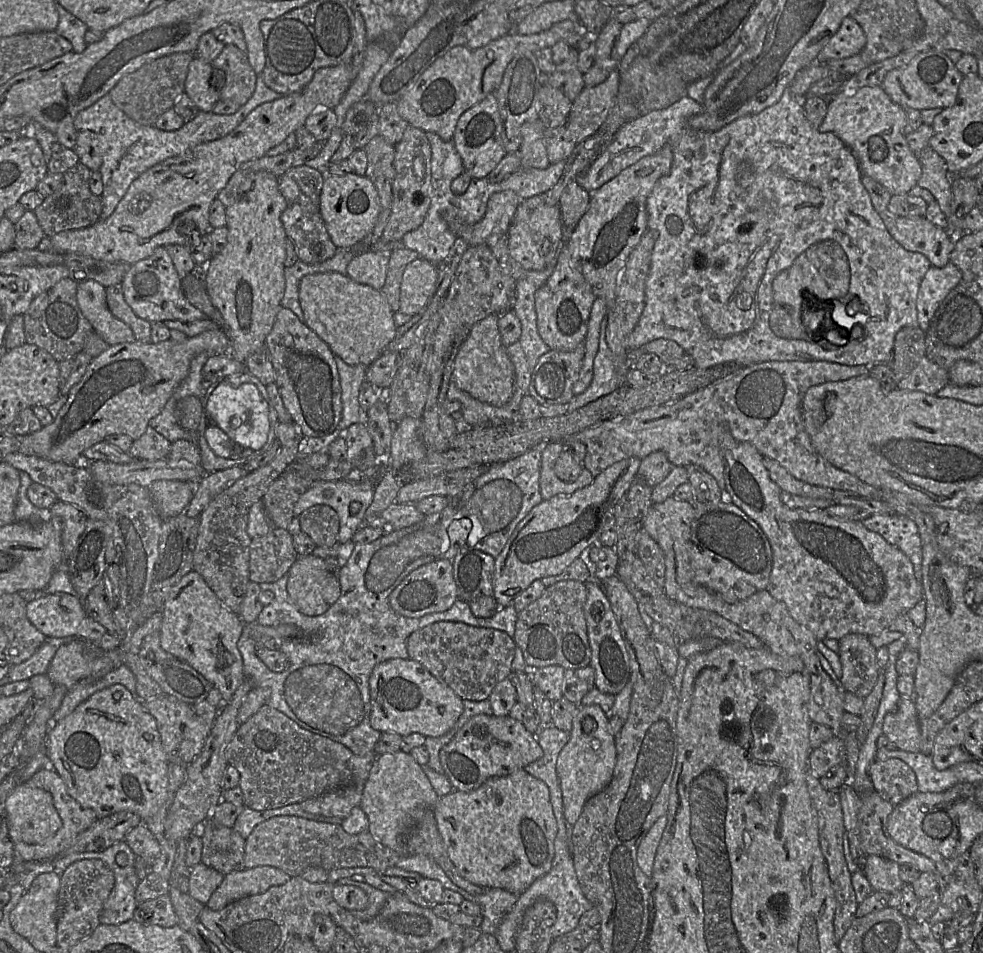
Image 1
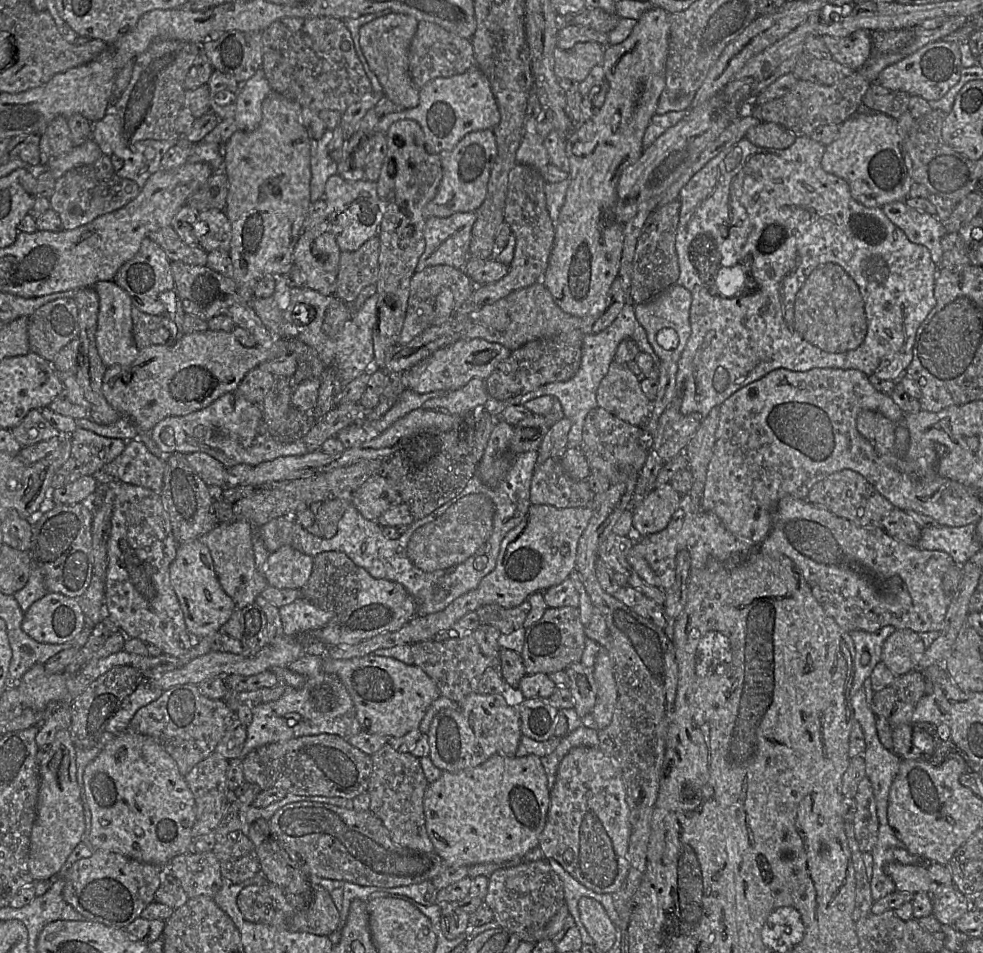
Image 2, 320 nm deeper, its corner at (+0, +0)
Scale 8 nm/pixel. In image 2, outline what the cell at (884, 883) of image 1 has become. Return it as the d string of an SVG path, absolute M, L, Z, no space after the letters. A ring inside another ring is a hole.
M890 862L885 865L884 872L896 887L896 891L929 893L929 875L926 865L902 865Z

